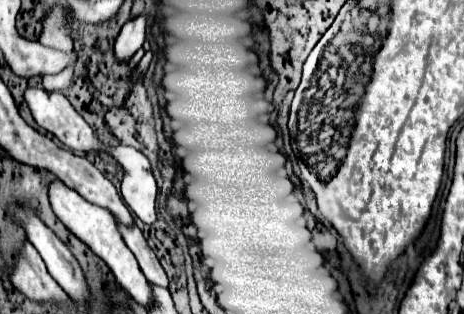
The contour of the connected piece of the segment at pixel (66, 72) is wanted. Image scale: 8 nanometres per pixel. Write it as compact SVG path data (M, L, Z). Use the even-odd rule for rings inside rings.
M73 65L65 67L57 75L43 75L43 89L45 91L65 91L73 85Z

